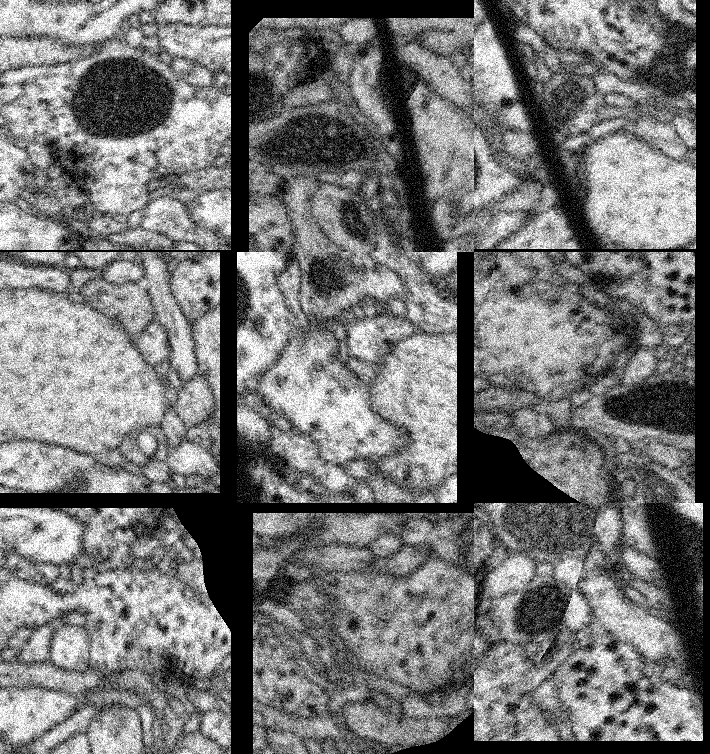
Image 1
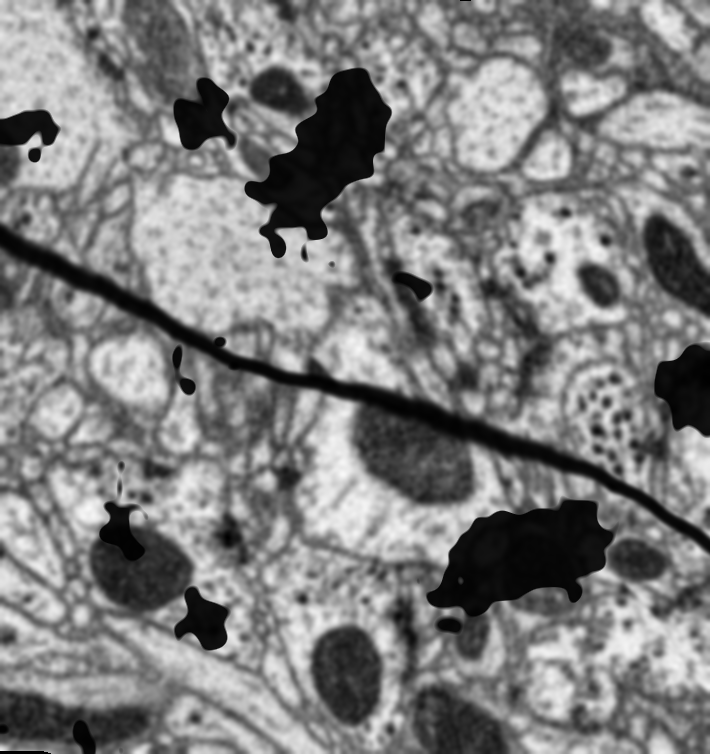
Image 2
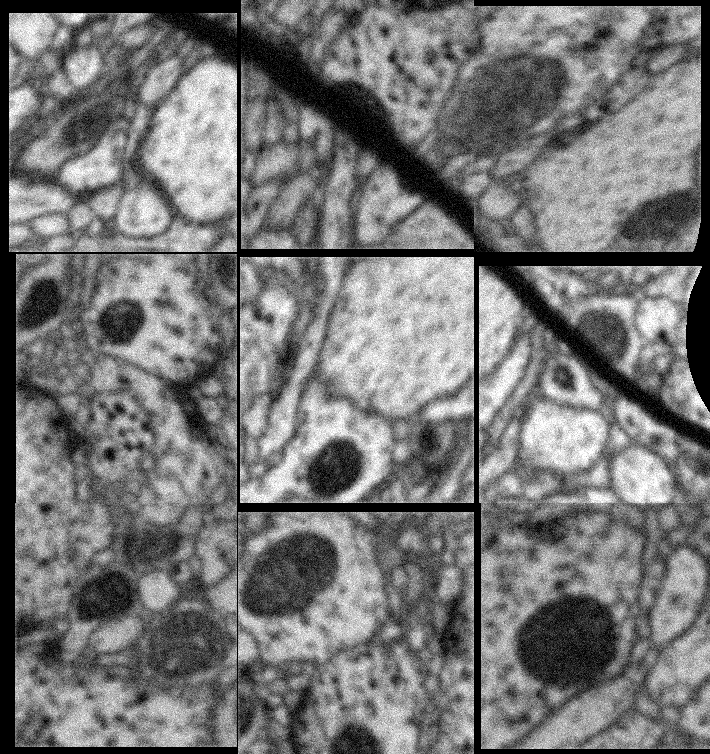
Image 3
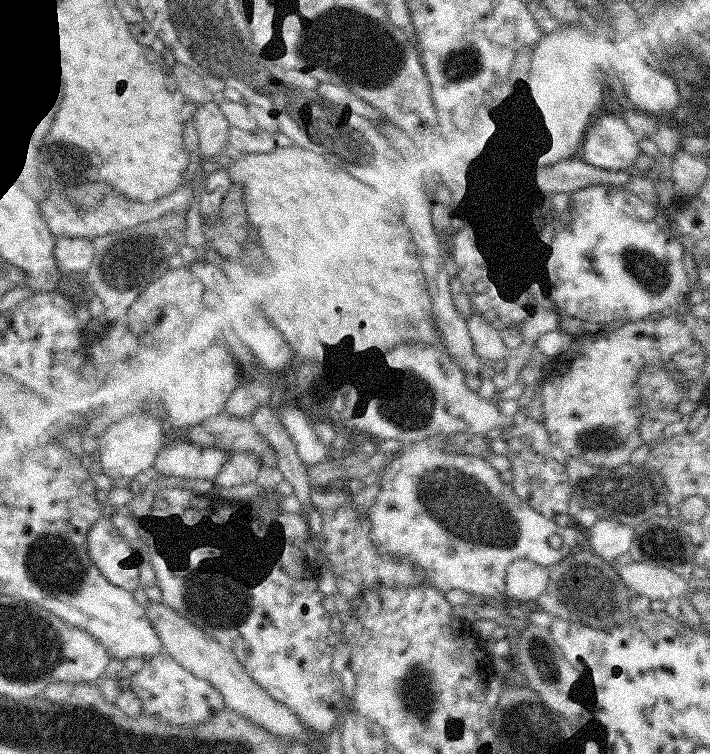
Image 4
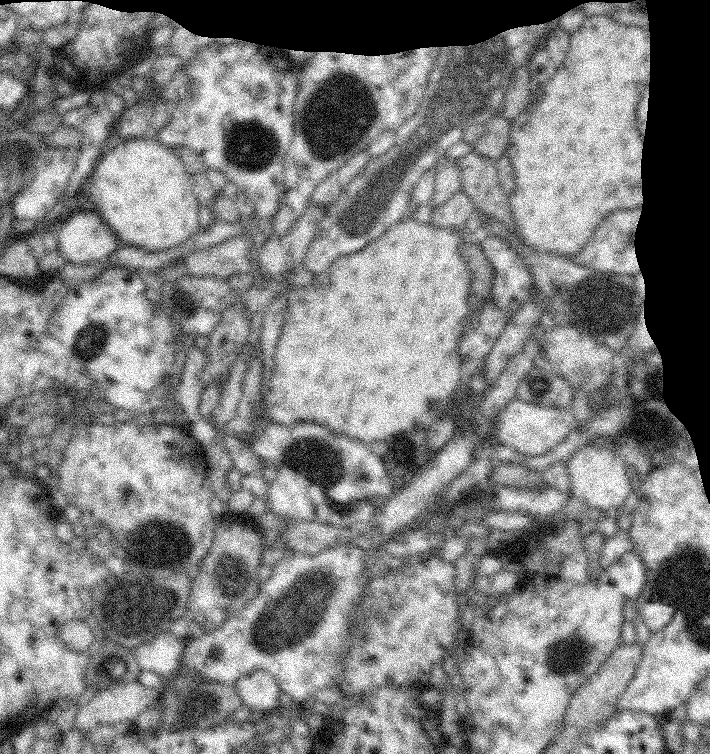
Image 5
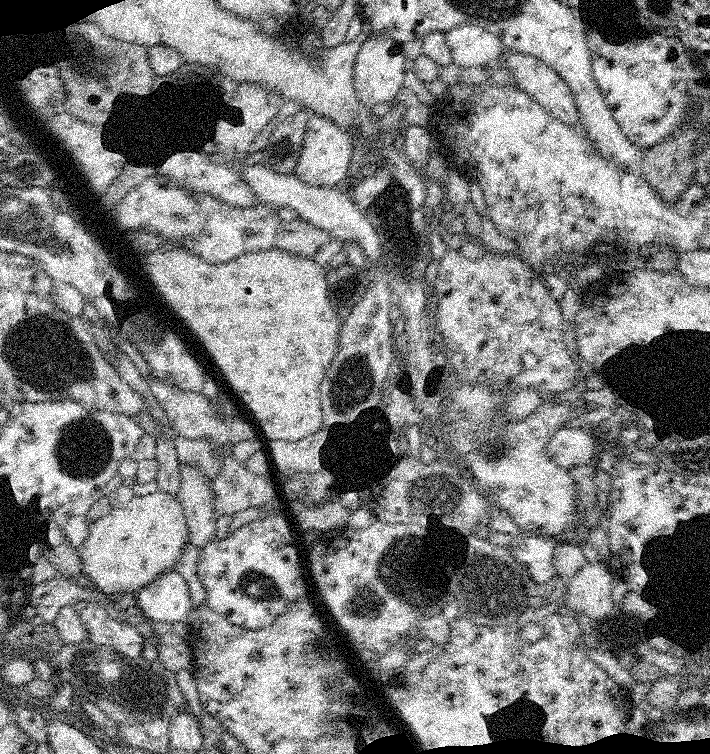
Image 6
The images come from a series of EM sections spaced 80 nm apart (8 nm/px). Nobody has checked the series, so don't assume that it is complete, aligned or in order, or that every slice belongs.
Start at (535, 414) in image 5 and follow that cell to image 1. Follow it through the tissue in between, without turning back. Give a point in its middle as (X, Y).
(19, 715)

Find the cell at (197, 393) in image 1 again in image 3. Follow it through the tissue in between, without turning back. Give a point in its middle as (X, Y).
(498, 202)

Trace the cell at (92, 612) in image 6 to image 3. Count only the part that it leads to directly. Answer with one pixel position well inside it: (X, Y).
(100, 167)

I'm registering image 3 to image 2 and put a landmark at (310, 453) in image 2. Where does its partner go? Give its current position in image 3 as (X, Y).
(374, 551)

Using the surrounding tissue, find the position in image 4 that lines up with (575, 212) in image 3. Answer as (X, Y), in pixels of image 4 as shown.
(144, 143)

